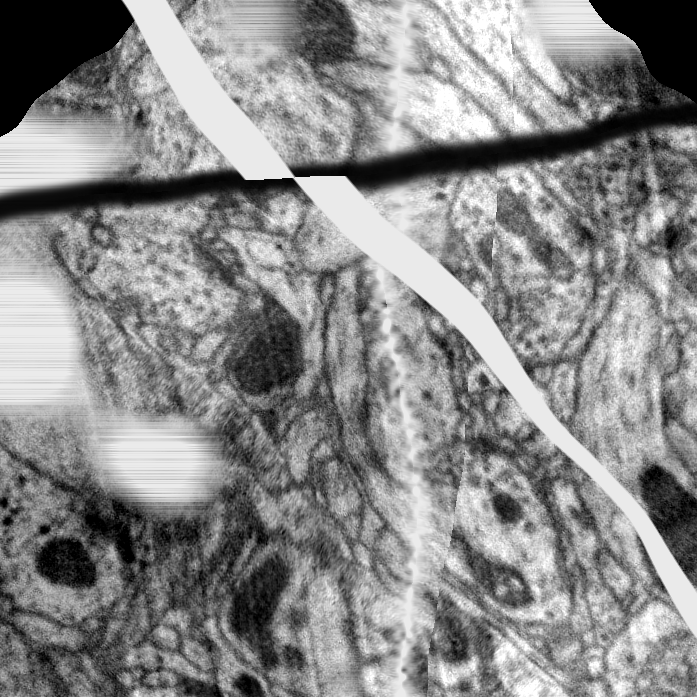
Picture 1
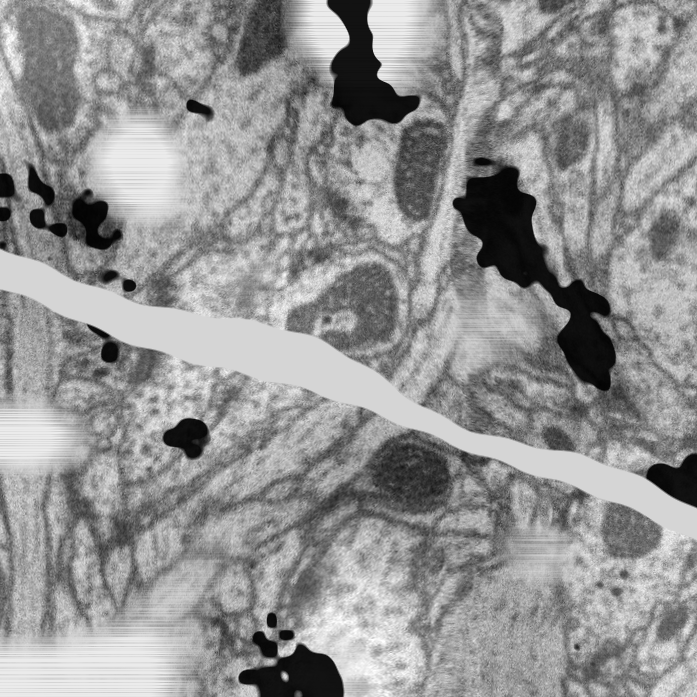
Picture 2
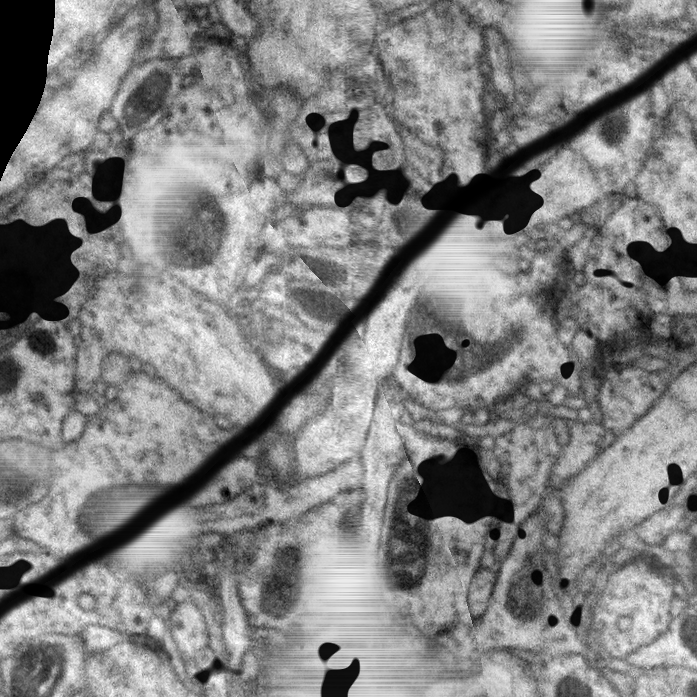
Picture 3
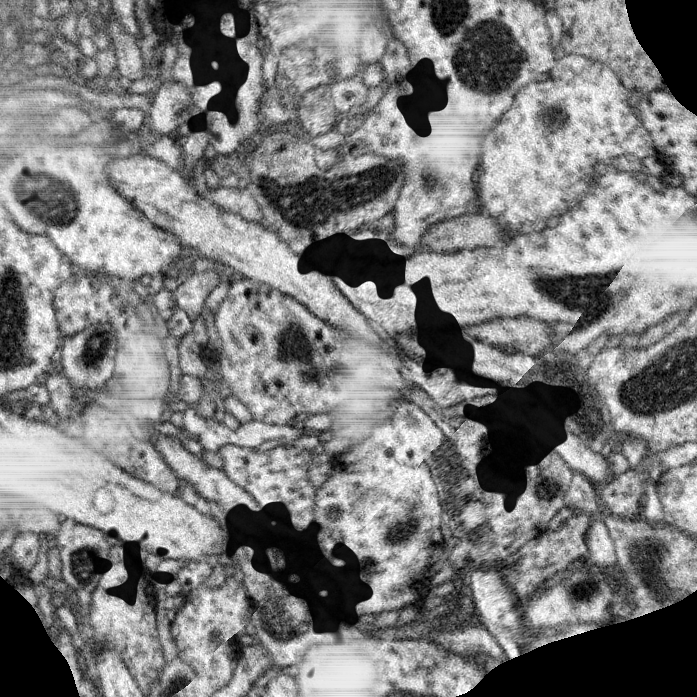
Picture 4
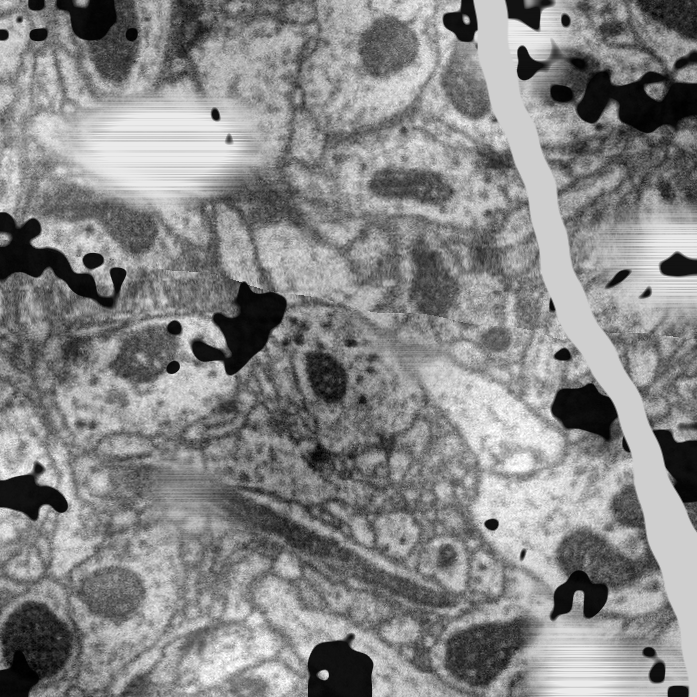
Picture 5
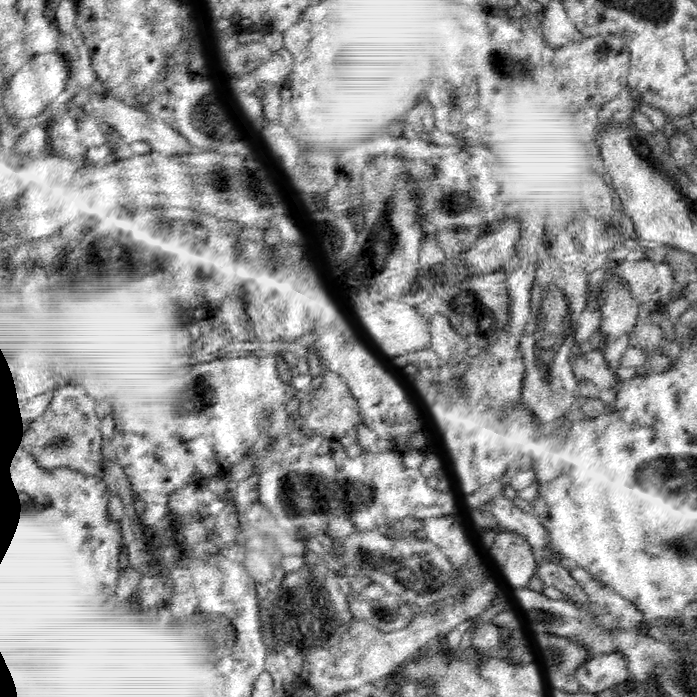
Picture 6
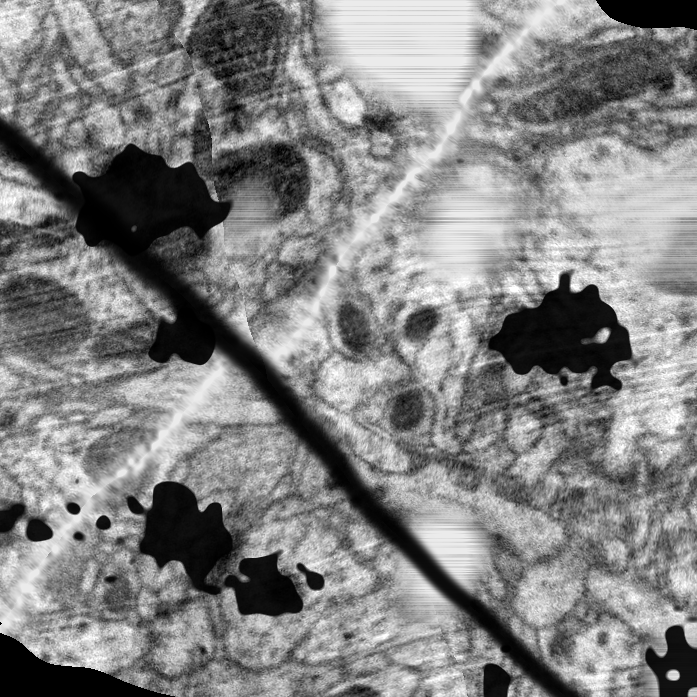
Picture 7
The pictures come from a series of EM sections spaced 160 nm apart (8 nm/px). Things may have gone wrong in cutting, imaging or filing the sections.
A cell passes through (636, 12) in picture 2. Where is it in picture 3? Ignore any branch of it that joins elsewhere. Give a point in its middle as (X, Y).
(190, 628)

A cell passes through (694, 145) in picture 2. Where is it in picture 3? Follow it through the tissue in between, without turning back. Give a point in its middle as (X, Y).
(223, 482)

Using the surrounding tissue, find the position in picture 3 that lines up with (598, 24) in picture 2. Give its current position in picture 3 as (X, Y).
(240, 662)

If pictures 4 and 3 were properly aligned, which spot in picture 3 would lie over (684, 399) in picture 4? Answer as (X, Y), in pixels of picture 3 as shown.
(92, 571)

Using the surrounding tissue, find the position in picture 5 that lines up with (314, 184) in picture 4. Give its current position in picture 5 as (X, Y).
(444, 289)

